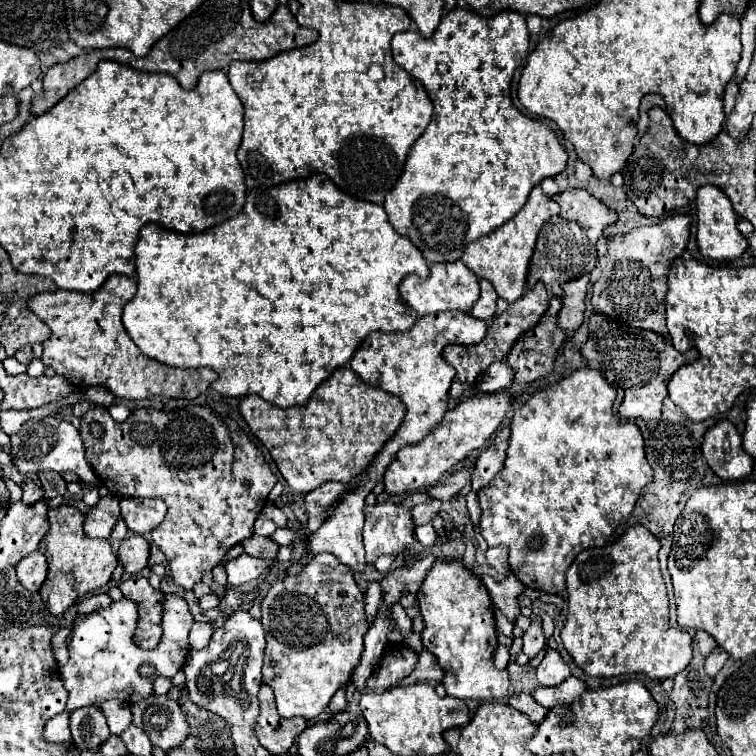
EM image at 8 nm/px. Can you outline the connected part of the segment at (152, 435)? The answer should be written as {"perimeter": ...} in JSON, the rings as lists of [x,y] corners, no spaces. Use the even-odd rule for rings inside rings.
{"perimeter":[[[96,406],[82,416],[80,434],[92,470],[112,494],[160,496],[168,504],[168,516],[164,518],[164,524],[160,524],[160,528],[152,532],[152,542],[158,544],[158,548],[168,558],[172,580],[188,590],[192,590],[192,586],[200,582],[200,576],[204,572],[210,572],[222,562],[228,548],[254,534],[254,520],[258,518],[270,490],[276,484],[276,476],[272,474],[270,464],[256,448],[256,444],[246,438],[242,444],[234,446],[230,428],[206,406],[188,406],[172,412],[140,408],[126,422],[114,422],[106,408]],[[90,424],[100,424],[104,428],[104,434],[100,438],[94,438],[94,434],[90,432]]]}

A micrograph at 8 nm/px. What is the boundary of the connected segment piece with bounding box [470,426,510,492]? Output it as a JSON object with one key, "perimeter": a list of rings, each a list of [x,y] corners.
{"perimeter":[[[504,426],[494,438],[494,442],[486,450],[482,450],[482,454],[478,456],[478,460],[474,462],[472,480],[470,480],[472,492],[478,492],[484,484],[488,484],[502,470],[506,448],[508,448],[508,438],[510,438],[510,428]]]}

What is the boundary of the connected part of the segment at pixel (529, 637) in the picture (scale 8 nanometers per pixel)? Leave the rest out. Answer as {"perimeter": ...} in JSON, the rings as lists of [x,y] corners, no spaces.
{"perimeter":[[[530,616],[530,628],[524,632],[522,640],[524,640],[524,646],[522,646],[522,652],[528,656],[528,658],[534,658],[540,650],[546,648],[546,636],[544,636],[544,630],[542,630],[542,620],[538,616]]]}

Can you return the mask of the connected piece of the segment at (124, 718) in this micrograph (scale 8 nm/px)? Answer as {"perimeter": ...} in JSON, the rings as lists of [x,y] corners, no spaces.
{"perimeter":[[[106,700],[106,702],[96,702],[96,708],[102,710],[102,714],[108,720],[111,734],[122,734],[124,728],[128,728],[132,724],[132,714],[130,714],[130,706],[128,704],[120,704],[118,700]]]}

